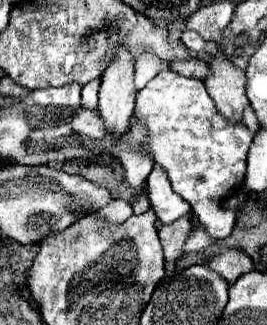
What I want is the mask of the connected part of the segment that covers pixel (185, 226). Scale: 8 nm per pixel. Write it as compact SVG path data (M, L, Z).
M185 214L179 220L161 226L159 230L159 240L163 244L163 252L165 252L165 260L173 260L173 258L181 258L183 254L183 244L187 242L189 234L191 234L193 226L191 226L191 216Z

